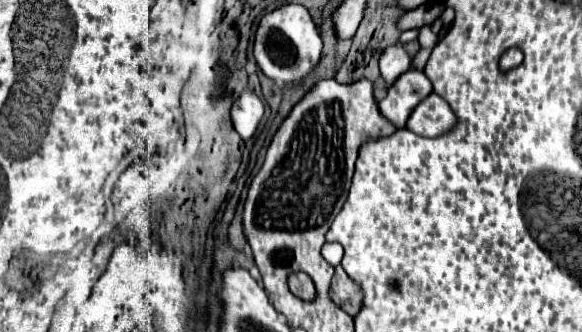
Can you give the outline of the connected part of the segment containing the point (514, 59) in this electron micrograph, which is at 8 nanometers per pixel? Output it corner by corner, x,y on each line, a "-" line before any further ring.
508,49
508,51
502,55
502,59
500,59
500,69
502,69
502,71
508,71
508,69
520,65
522,59
524,59
524,55
522,55
520,49

